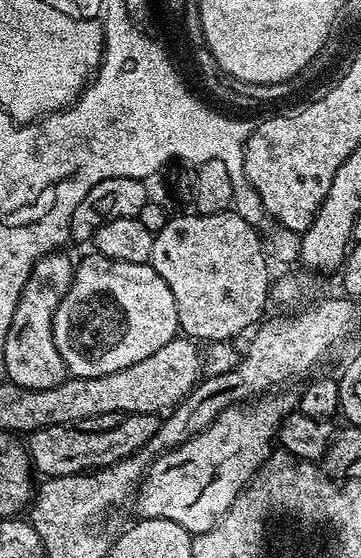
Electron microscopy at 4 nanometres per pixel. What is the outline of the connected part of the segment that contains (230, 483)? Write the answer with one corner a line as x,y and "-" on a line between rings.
268,392
255,400
245,400
226,408
201,434
196,434
180,446
175,446
174,449
159,455
149,466
148,473
144,475
134,494
137,515
141,519
172,520
188,530
193,536
206,532
211,526
214,526
230,508
230,504
234,504
240,491
247,486
248,481
254,477
263,462
272,454
274,443
278,438
280,421
287,414
291,414
297,405
298,398
295,393
276,393
280,392

